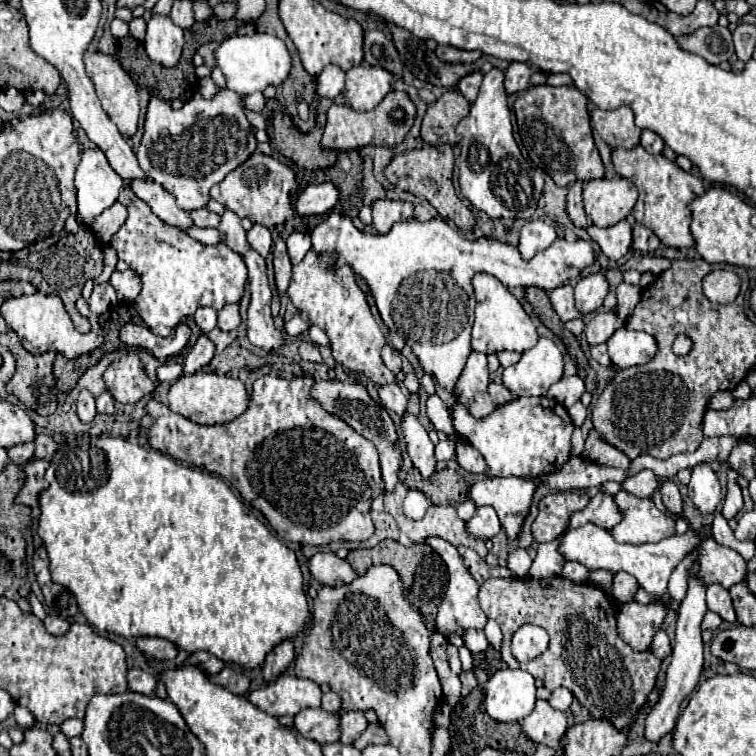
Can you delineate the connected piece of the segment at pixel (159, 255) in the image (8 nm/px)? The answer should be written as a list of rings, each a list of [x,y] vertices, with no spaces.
[[[139,198],[127,204],[127,220],[119,228],[119,232],[111,238],[109,244],[119,254],[119,260],[125,260],[129,264],[129,268],[141,276],[141,292],[135,298],[135,308],[137,308],[137,314],[143,318],[143,322],[157,336],[171,336],[171,332],[179,324],[179,320],[183,316],[193,316],[197,308],[209,306],[209,308],[221,310],[225,304],[239,302],[245,292],[247,266],[239,254],[235,254],[225,244],[205,246],[199,240],[193,240],[187,234],[183,234],[179,228],[167,226]]]

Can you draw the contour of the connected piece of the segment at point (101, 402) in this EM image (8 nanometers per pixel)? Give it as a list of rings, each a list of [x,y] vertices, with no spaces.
[[[103,392],[99,398],[97,398],[97,412],[99,414],[113,414],[115,412],[115,400],[109,392]]]

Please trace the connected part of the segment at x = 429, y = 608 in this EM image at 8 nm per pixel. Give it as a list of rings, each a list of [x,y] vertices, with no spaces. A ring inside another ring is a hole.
[[[383,540],[381,544],[377,544],[375,548],[369,550],[353,550],[347,556],[347,562],[351,564],[351,568],[363,576],[367,572],[369,566],[373,564],[389,564],[393,566],[405,586],[405,596],[415,594],[415,606],[424,616],[435,618],[435,612],[443,600],[443,592],[447,590],[447,568],[441,560],[441,556],[427,544],[415,544],[411,548],[395,542],[395,540]]]

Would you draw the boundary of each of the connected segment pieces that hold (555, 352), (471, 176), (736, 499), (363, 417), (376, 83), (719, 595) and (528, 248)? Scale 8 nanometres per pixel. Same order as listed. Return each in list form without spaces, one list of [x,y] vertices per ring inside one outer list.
[[[539,338],[539,342],[527,350],[521,360],[503,372],[503,386],[513,394],[513,396],[545,396],[549,386],[561,380],[563,376],[563,354],[561,350],[553,344],[549,338]]]
[[[493,68],[485,74],[483,84],[479,88],[477,100],[471,104],[469,116],[465,116],[457,132],[461,134],[461,154],[459,154],[459,186],[461,194],[481,212],[485,212],[491,218],[525,218],[529,220],[537,208],[537,202],[543,194],[543,172],[537,168],[531,168],[525,158],[521,156],[521,150],[513,138],[513,126],[511,126],[511,112],[507,106],[507,94],[503,88],[503,72]]]
[[[729,468],[729,472],[727,472],[727,478],[729,478],[729,484],[727,484],[727,496],[725,496],[725,504],[723,504],[723,508],[721,508],[721,516],[725,518],[725,520],[731,520],[741,508],[743,508],[743,498],[741,498],[741,488],[739,488],[739,484],[735,482],[737,480],[737,472],[733,470],[733,468]]]
[[[317,380],[313,384],[313,390],[311,390],[311,396],[315,400],[321,402],[321,406],[339,416],[341,420],[345,420],[355,432],[359,432],[361,436],[365,436],[367,440],[371,440],[379,452],[379,460],[381,460],[381,472],[383,472],[383,482],[385,482],[385,490],[387,492],[393,492],[397,482],[399,482],[399,470],[401,470],[401,464],[403,464],[403,458],[401,458],[401,448],[399,448],[399,436],[397,436],[397,428],[389,416],[389,412],[377,404],[369,392],[365,390],[365,386],[361,384],[343,384],[339,380]]]
[[[361,64],[357,68],[349,68],[343,90],[347,106],[355,112],[373,110],[391,92],[391,80],[393,74],[377,66]]]
[[[711,584],[707,588],[707,608],[711,612],[719,614],[725,622],[735,622],[737,620],[731,598],[729,598],[729,592],[719,584]]]
[[[529,220],[521,230],[519,252],[523,260],[531,260],[537,252],[549,248],[557,240],[555,228],[549,220]]]

